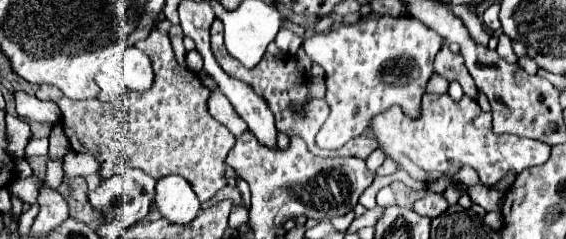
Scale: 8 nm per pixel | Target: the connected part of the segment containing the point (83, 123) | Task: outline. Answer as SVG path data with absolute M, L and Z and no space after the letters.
M157 23L153 25L151 35L145 41L139 41L135 47L145 51L153 63L155 83L149 91L143 91L143 93L125 91L113 103L103 103L99 99L75 101L75 99L65 97L61 93L61 89L55 85L41 85L35 93L35 97L43 99L43 101L53 101L59 105L61 119L63 119L63 131L71 143L71 149L79 151L79 153L95 155L97 161L101 163L101 177L103 179L123 173L127 167L143 169L153 179L161 179L165 175L181 175L191 185L191 189L197 193L199 201L205 203L205 201L213 199L227 185L225 157L233 149L235 137L229 133L229 129L225 129L219 121L215 121L209 115L209 111L207 111L209 89L201 85L201 81L195 77L195 73L181 69L177 65L171 41L165 33L157 31Z

